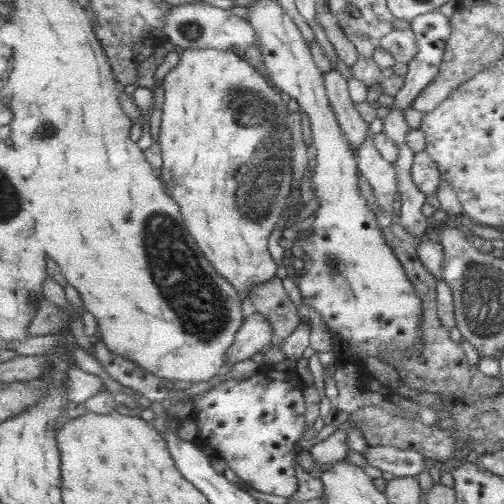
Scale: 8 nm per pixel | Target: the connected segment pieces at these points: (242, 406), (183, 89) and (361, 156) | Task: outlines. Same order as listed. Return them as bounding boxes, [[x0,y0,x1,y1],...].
[[190,368,306,496],[160,48,293,301],[355,130,397,228]]

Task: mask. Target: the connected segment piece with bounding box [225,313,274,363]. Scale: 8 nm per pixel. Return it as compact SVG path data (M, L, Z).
M253 313L238 330L236 341L225 354L226 361L238 363L249 360L253 354L262 352L262 348L272 342L274 342L272 325L263 315Z

